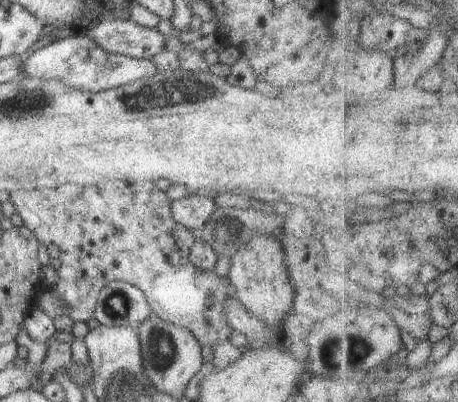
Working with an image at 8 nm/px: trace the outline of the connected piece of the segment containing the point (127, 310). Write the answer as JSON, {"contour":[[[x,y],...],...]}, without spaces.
{"contour":[[[114,281],[100,290],[94,318],[101,325],[137,328],[153,316],[146,297],[140,289],[124,281]]]}

